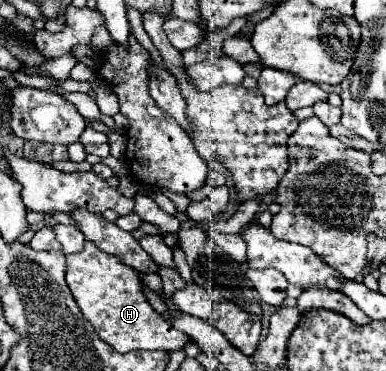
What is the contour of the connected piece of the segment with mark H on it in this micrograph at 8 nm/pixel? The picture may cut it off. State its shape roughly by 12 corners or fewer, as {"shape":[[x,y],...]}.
{"shape":[[90,241],[66,283],[118,353],[190,341],[150,307],[140,273]]}

